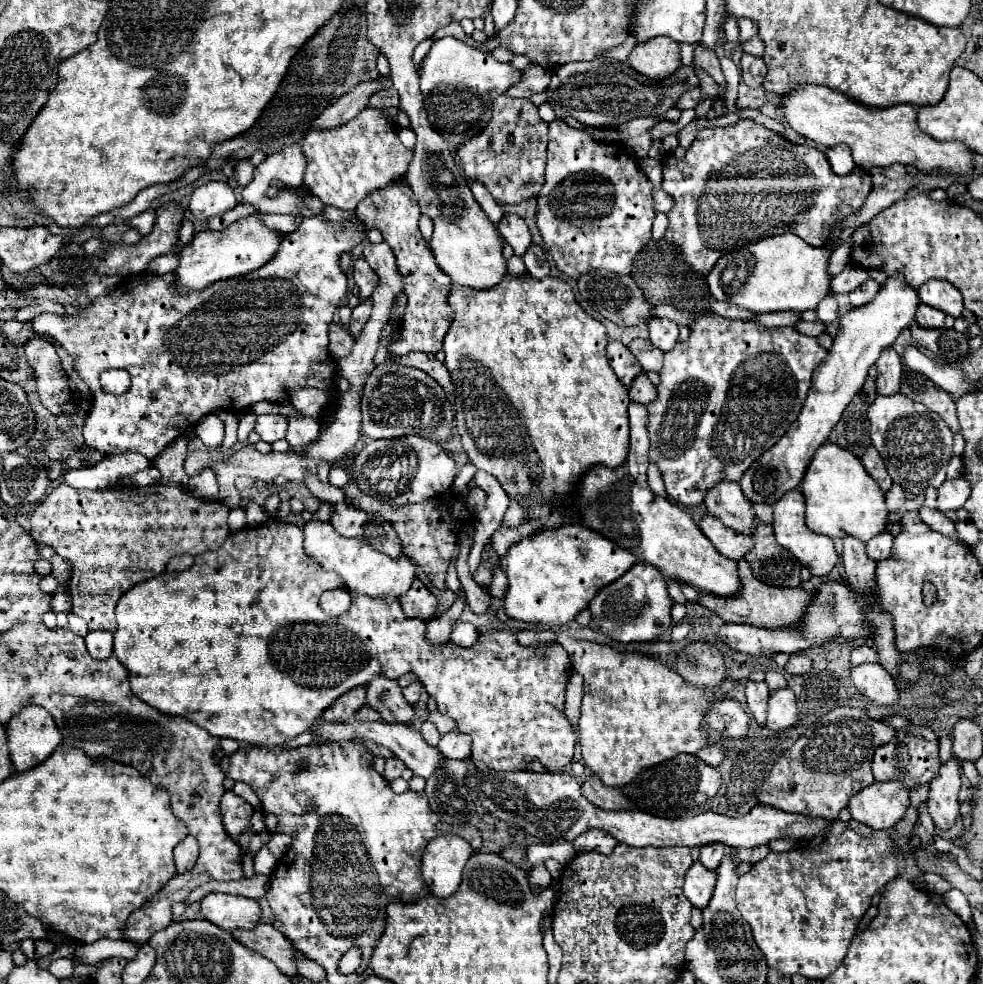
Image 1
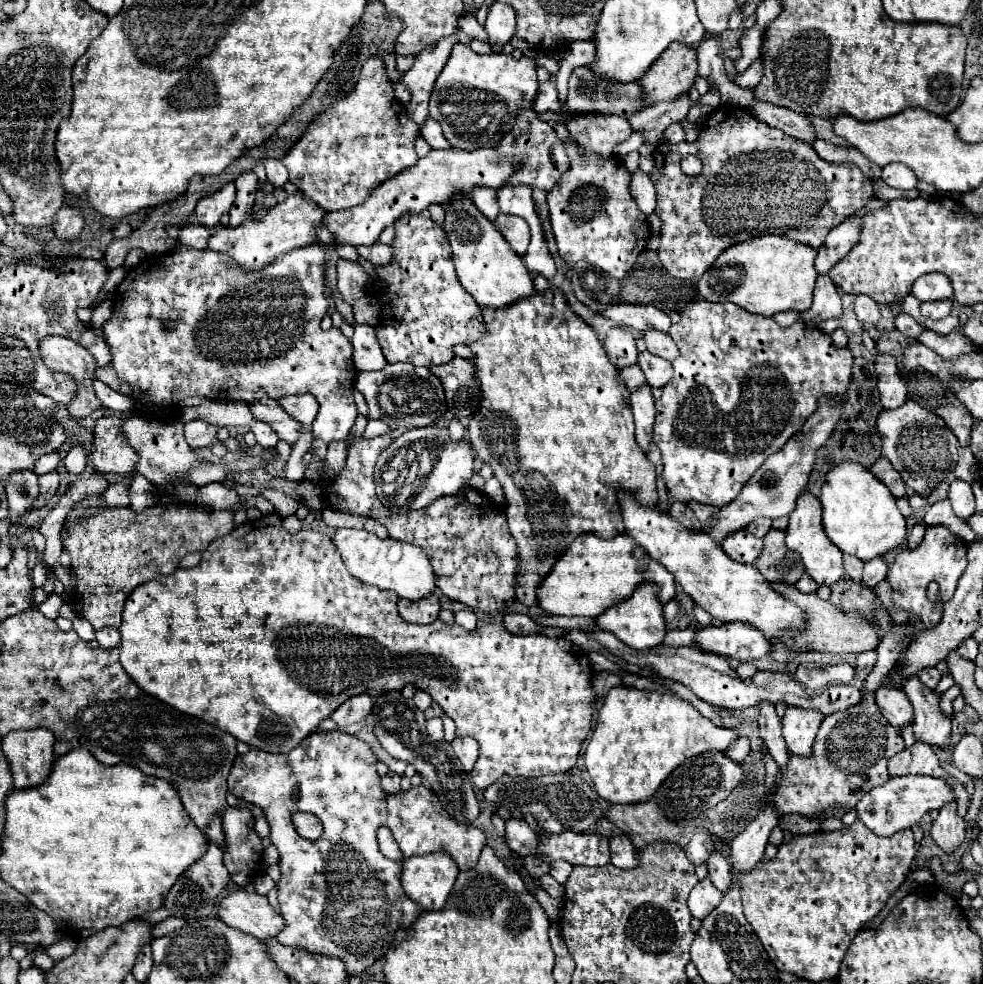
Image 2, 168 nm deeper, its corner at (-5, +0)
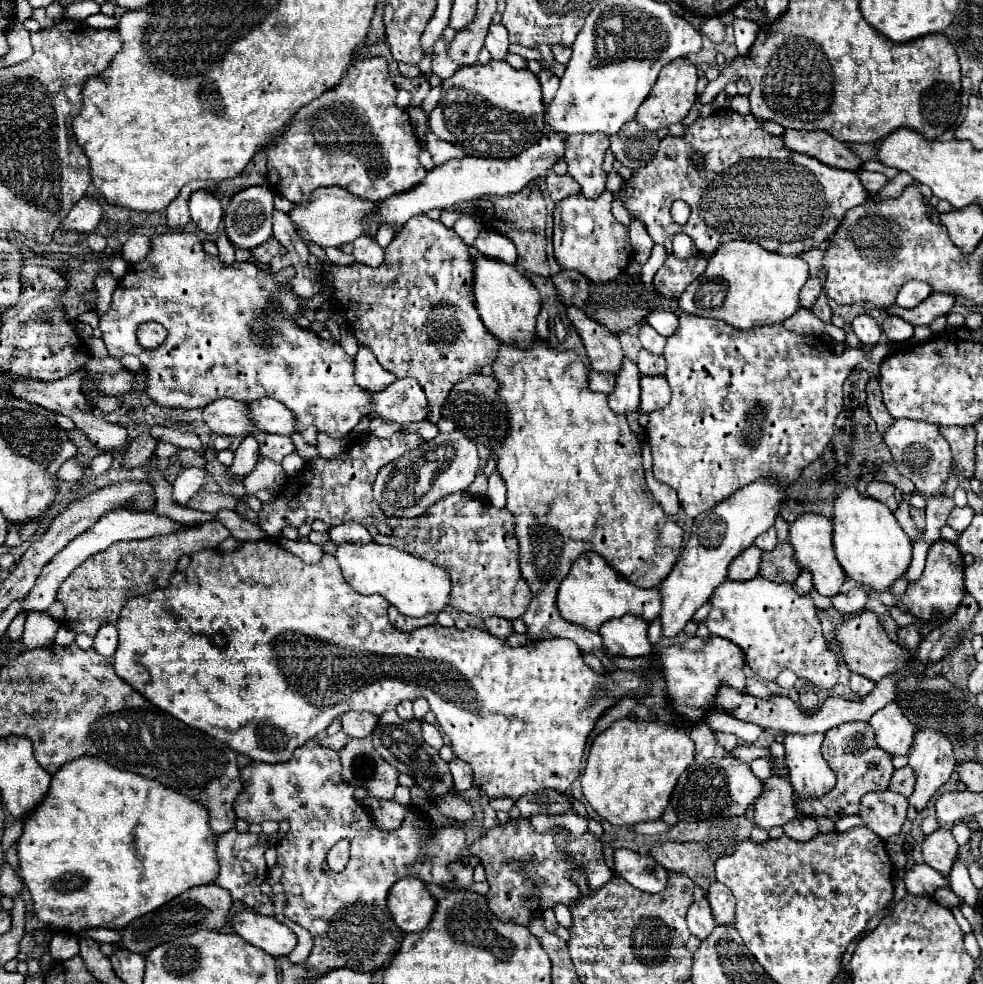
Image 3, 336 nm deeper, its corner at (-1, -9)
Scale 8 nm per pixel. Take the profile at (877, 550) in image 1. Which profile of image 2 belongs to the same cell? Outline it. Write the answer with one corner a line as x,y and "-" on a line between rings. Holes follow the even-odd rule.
881,557
881,559
871,559
869,563
865,563
863,577
861,577
861,585
873,589
873,587
875,587
877,583
881,583
885,577
887,577
887,565
885,565
883,557

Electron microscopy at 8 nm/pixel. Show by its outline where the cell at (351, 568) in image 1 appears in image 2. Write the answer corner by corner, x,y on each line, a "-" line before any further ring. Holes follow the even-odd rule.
337,529
333,543
343,557
347,571
363,583
377,585
379,589
391,589
399,597
409,599
409,601
421,601
429,597
437,587
435,583
437,577
433,573
431,561
423,553
423,549
417,545
395,541
391,537
381,539
363,529

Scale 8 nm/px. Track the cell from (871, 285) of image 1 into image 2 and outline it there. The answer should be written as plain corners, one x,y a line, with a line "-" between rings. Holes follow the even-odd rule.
867,295
855,297
855,313
861,323
877,323
881,317
879,305
873,299
867,299

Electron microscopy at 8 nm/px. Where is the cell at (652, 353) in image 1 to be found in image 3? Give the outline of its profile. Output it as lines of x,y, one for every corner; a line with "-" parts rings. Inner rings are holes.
641,376
641,412
653,412
669,402
671,390
665,376

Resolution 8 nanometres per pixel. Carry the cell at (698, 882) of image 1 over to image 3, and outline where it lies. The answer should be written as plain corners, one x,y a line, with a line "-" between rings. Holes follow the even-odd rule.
705,898
699,902
693,902
689,906
687,926
689,926
691,934
695,934
699,940
705,940
711,934
711,930
715,928
715,918
713,918
709,902

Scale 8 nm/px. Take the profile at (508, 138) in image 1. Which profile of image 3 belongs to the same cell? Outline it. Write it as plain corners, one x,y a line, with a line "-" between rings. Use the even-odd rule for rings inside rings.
549,174
549,180
547,180
547,190
549,190
549,196
553,202
559,202
563,200
565,196
571,196
571,194
577,194
581,192
581,186
569,176
557,176
557,174

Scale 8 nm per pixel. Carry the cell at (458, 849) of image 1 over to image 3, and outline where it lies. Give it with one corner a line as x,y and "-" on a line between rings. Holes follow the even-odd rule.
407,876
395,882
387,898
393,920
403,932
421,932
429,928
437,906
435,902
437,900
427,890
427,884
417,880
417,876

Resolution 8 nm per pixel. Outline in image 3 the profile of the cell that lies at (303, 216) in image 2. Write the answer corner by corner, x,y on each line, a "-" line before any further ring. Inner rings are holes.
317,188
313,190
313,196
309,196
307,202
293,206
293,210
289,212
289,218
297,230
297,236
307,246
317,244
321,248
329,248
329,246
339,248
341,244
353,242
363,234
375,236
377,226
373,222
365,222
369,220
371,210
373,210
373,202
361,200
341,188

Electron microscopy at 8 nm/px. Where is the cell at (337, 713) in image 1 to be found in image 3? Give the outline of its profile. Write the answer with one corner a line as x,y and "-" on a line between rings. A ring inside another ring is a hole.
345,712
341,716
343,732
351,738
365,738
373,732
377,724
377,716
371,712

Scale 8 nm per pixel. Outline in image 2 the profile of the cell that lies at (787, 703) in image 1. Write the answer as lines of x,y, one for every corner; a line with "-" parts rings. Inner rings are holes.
787,707
783,717
783,737
787,741
789,753
799,757
809,757
813,751
813,741
821,725
821,715
817,711
801,711
799,707

